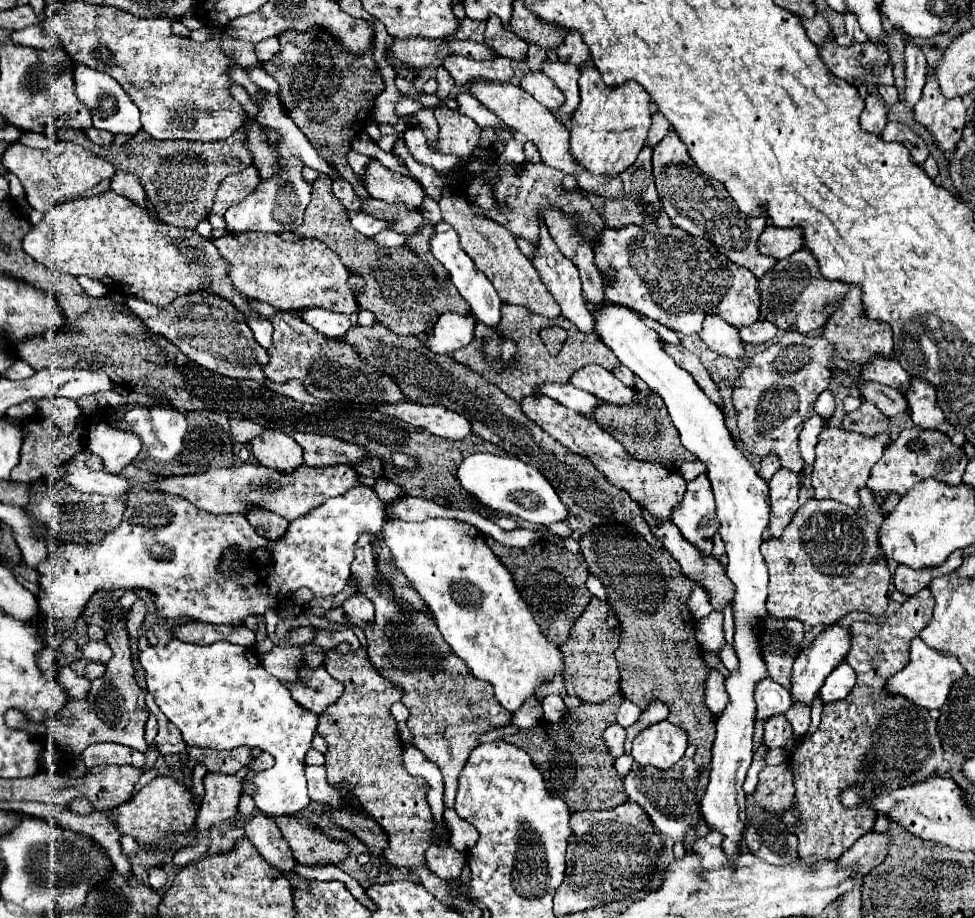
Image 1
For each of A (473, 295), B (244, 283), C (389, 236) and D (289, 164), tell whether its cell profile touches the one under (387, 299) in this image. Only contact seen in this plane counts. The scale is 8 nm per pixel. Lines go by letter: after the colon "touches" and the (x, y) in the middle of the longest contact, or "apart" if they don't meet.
A: touches (461, 295)
B: touches (332, 251)
C: touches (384, 247)
D: touches (305, 209)

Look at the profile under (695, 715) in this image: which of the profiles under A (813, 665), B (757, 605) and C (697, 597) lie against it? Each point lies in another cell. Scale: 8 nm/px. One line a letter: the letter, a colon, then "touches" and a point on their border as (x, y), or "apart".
A: apart
B: touches (713, 741)
C: touches (688, 606)

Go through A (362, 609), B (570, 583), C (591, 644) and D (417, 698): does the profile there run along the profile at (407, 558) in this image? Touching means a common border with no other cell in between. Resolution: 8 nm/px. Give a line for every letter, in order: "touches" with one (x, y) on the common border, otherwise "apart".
A: apart
B: touches (520, 593)
C: touches (565, 661)
D: touches (467, 665)

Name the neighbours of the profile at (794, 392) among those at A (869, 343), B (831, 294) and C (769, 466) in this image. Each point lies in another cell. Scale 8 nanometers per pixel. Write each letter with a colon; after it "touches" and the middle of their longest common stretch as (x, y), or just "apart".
A: touches (828, 340)
B: touches (800, 330)
C: touches (777, 456)

